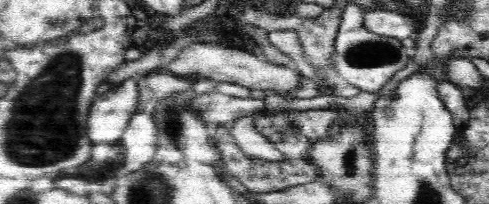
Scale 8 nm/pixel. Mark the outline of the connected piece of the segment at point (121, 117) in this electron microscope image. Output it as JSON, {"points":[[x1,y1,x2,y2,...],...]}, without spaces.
{"points":[[130,77,94,100,88,110,88,138,95,144,117,143,129,128,140,104,135,77]]}

